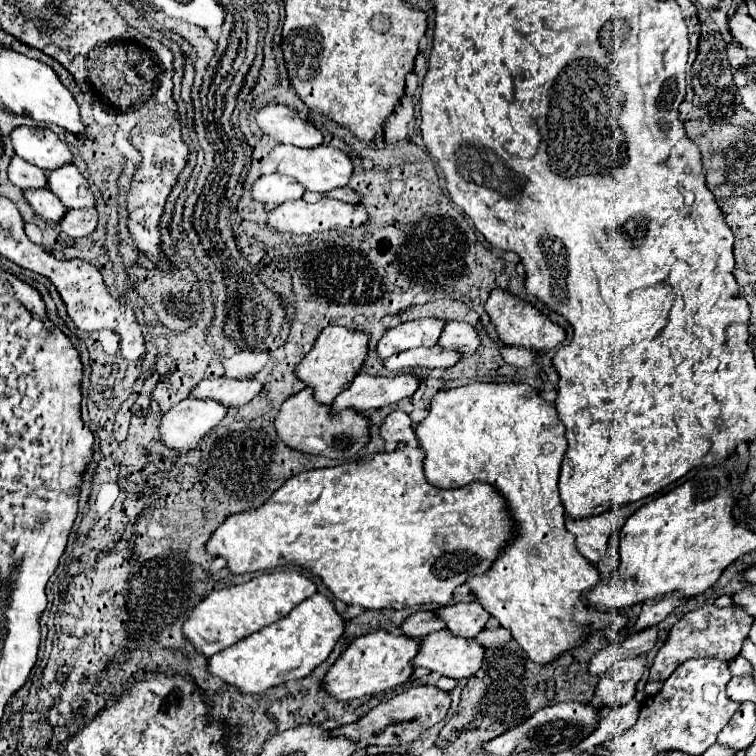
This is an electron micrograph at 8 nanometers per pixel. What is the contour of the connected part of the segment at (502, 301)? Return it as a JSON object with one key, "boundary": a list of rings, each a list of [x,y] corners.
{"boundary":[[[493,290],[489,300],[485,302],[485,312],[491,318],[491,324],[497,330],[497,336],[503,344],[507,346],[519,346],[519,348],[531,348],[537,350],[537,354],[545,354],[551,348],[559,346],[565,340],[565,330],[557,324],[553,324],[551,320],[547,320],[547,316],[543,316],[539,310],[535,310],[531,304],[527,304],[525,300],[505,292],[505,290]]]}

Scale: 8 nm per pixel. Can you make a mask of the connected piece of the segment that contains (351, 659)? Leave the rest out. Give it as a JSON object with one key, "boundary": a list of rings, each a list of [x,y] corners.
{"boundary":[[[385,630],[359,636],[345,648],[345,652],[327,670],[321,688],[339,702],[351,702],[355,698],[385,692],[393,686],[407,682],[407,678],[413,672],[411,660],[417,654],[417,648],[419,648],[417,640],[405,636],[393,636]]]}

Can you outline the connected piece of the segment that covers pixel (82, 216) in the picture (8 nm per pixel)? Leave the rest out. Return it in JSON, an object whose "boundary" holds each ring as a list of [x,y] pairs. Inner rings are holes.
{"boundary":[[[71,208],[65,212],[61,220],[61,230],[71,238],[83,238],[93,232],[97,226],[97,210],[95,208]]]}

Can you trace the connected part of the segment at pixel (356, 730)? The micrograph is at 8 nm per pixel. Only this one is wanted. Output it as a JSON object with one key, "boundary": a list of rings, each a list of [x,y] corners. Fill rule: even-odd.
{"boundary":[[[415,686],[415,688],[405,690],[403,694],[397,694],[391,700],[385,700],[379,706],[371,708],[357,722],[345,724],[345,726],[339,726],[339,728],[331,730],[331,736],[335,736],[335,738],[345,736],[345,738],[353,740],[355,744],[359,744],[359,748],[411,744],[427,728],[435,726],[437,722],[441,722],[447,716],[449,704],[451,704],[451,698],[449,698],[447,692],[441,692],[435,686]]]}

